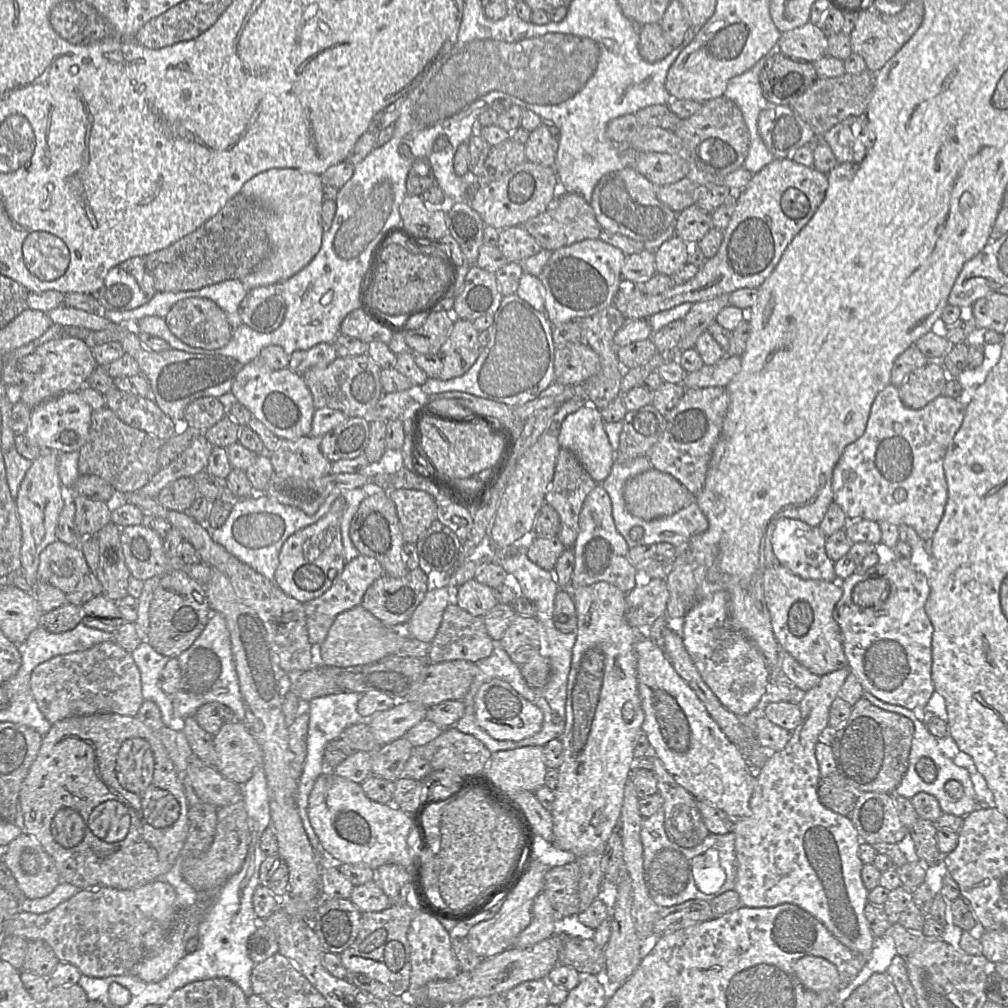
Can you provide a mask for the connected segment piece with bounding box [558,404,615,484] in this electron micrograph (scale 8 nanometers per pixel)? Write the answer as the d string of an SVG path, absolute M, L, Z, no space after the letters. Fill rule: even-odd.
M585 404L576 412L566 416L558 435L560 446L572 451L598 484L608 477L615 461L615 451L609 442L604 424L600 410L593 405Z

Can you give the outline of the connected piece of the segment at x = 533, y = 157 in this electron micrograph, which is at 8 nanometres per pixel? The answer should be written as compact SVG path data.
M542 123L529 133L529 138L524 144L526 159L536 164L554 167L557 145L557 140Z

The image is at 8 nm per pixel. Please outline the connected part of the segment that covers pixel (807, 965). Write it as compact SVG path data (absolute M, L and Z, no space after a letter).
M804 956L796 962L795 972L802 984L812 991L839 990L839 971L833 963L825 958Z

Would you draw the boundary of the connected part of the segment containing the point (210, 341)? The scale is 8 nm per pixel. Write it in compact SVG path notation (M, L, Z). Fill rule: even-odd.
M189 297L176 302L164 317L171 332L184 343L208 350L226 346L233 328L225 312L212 300L202 297Z

